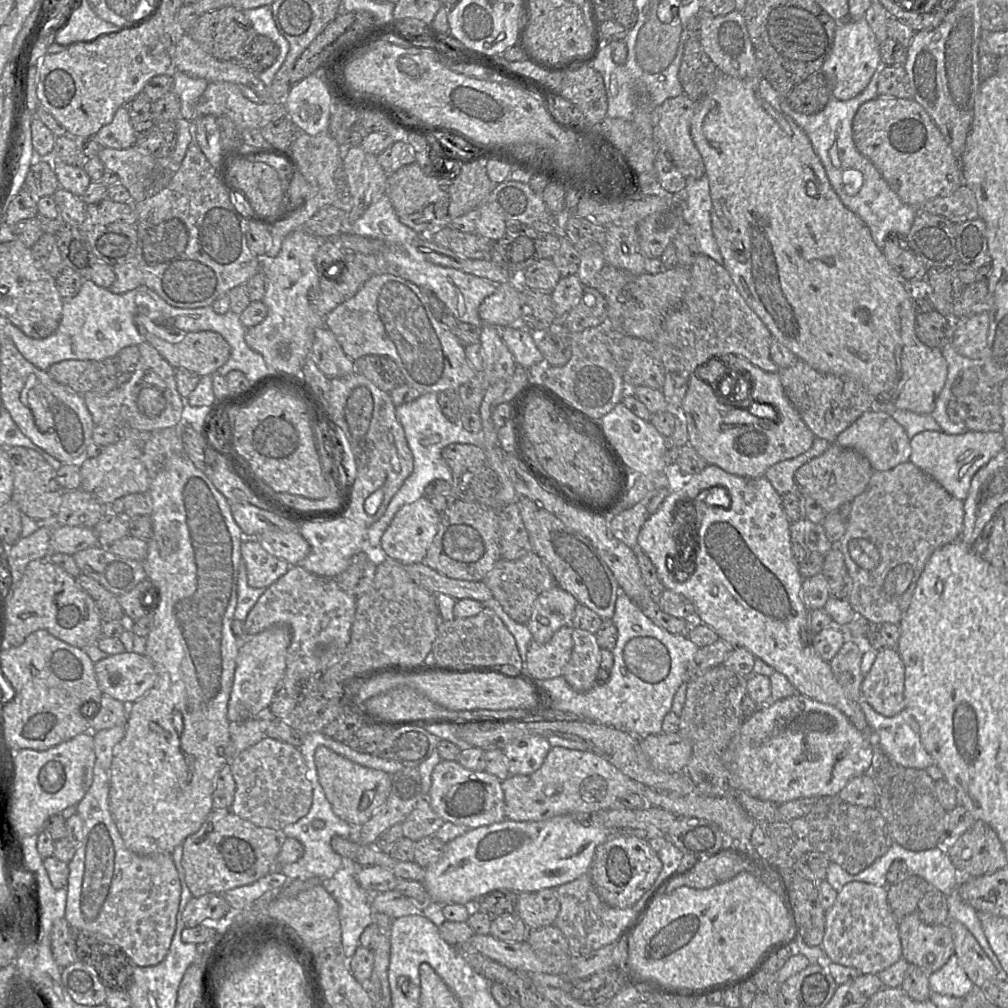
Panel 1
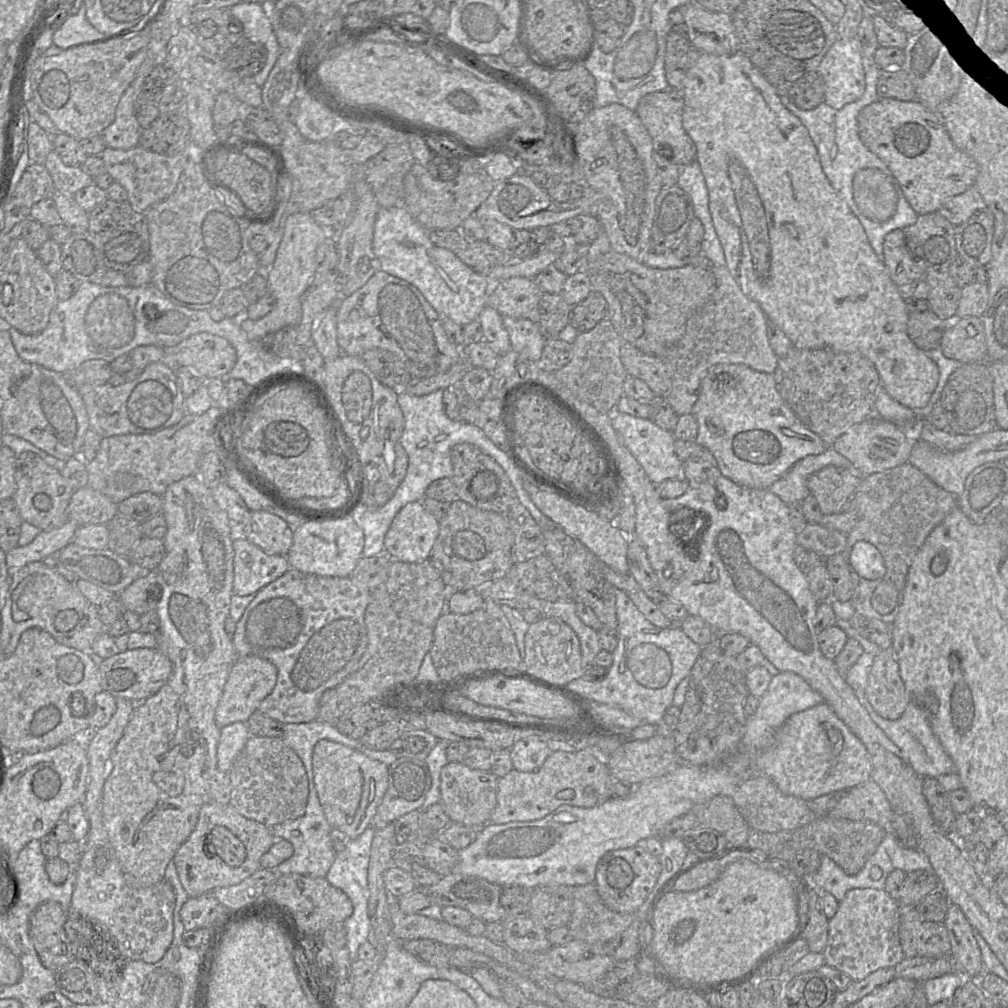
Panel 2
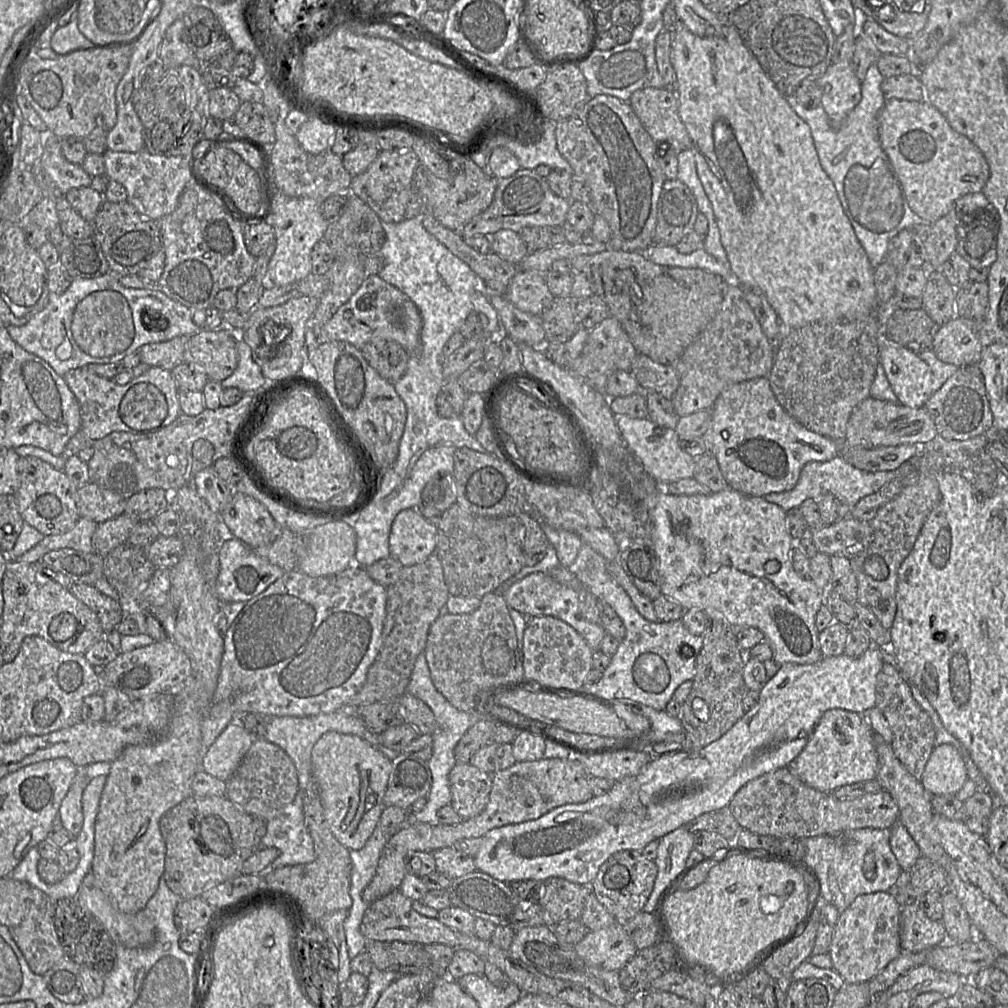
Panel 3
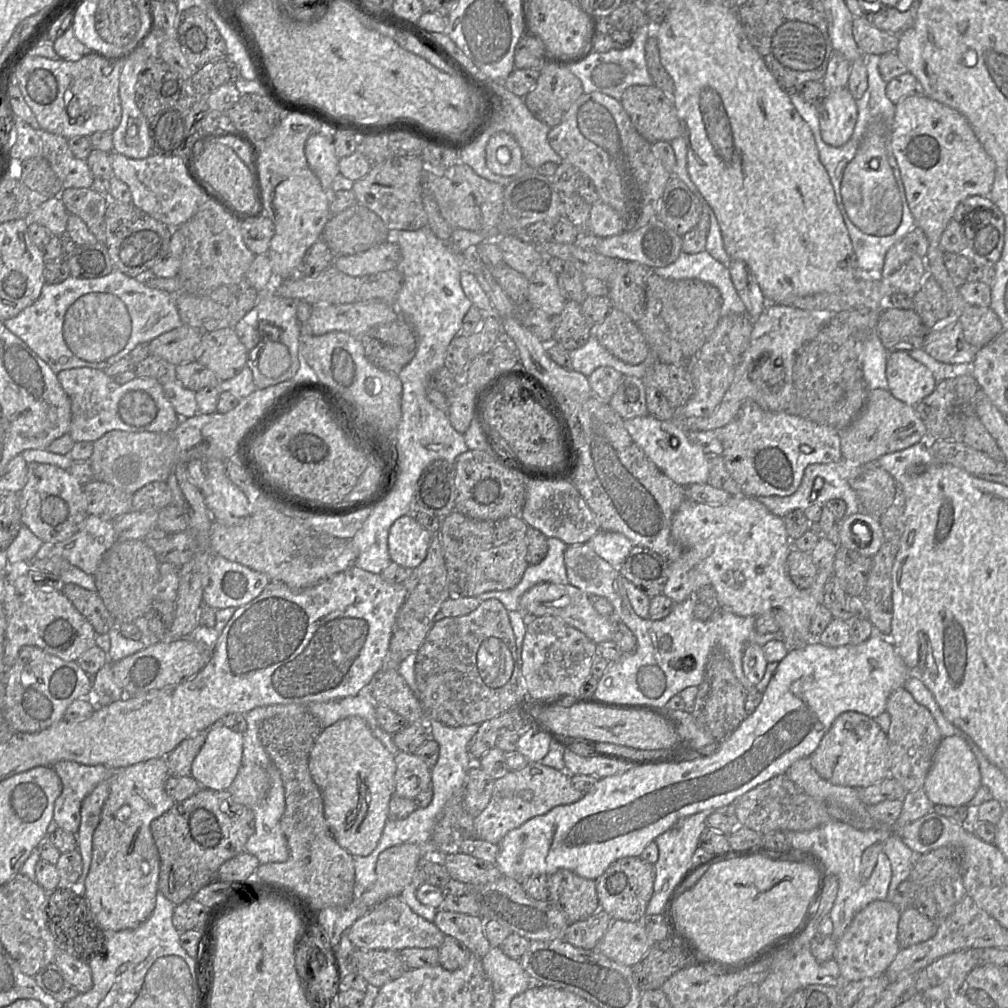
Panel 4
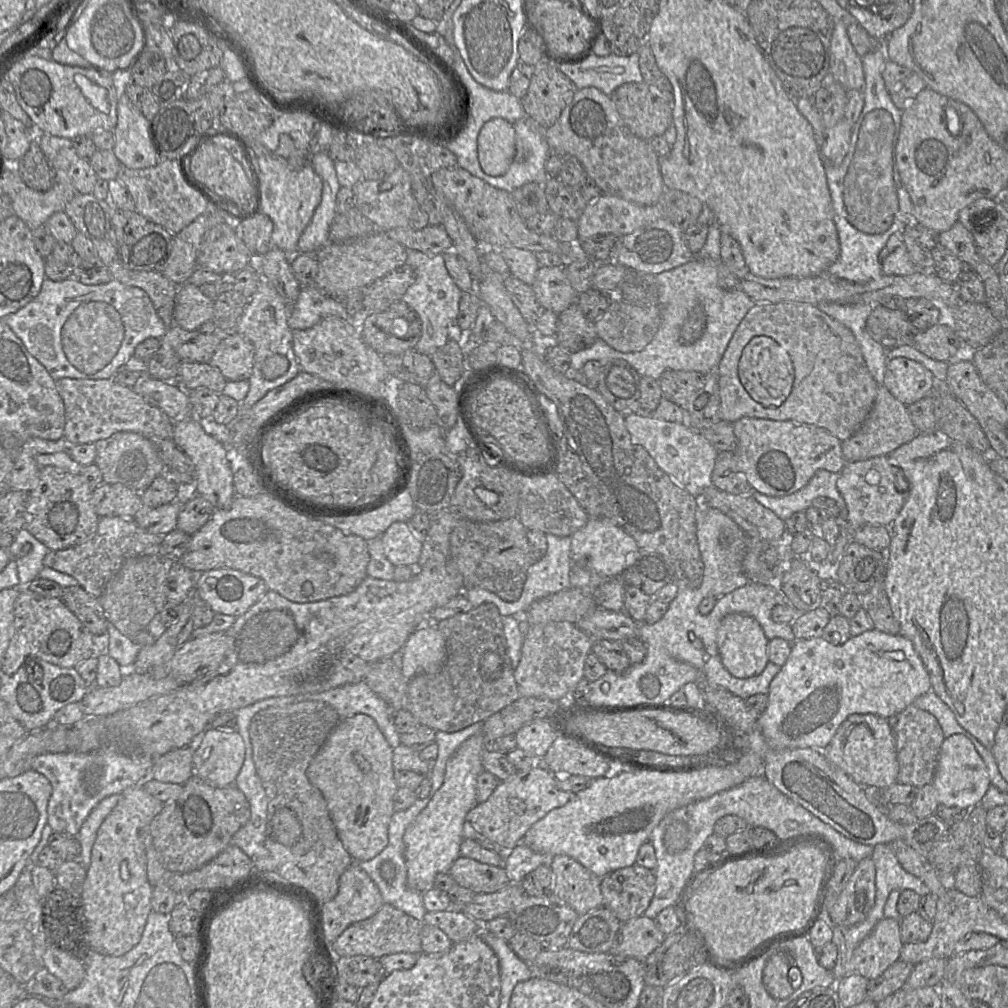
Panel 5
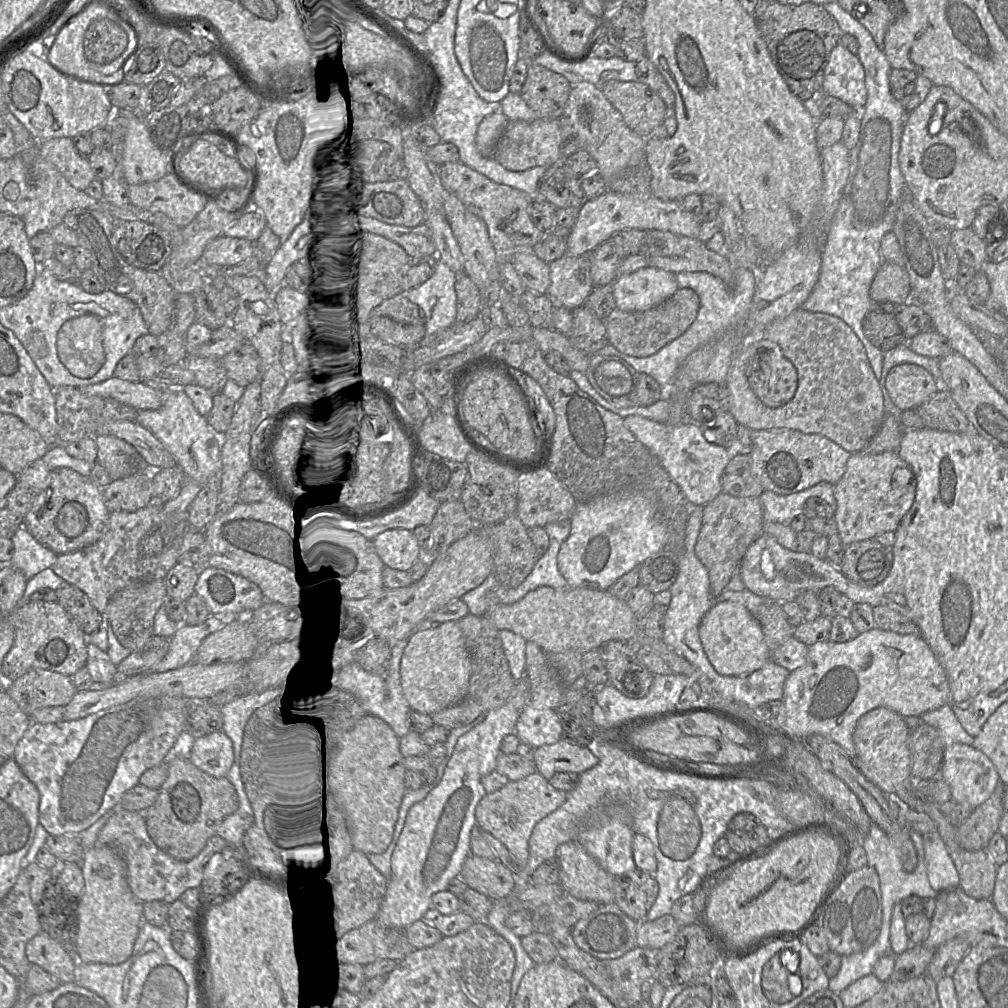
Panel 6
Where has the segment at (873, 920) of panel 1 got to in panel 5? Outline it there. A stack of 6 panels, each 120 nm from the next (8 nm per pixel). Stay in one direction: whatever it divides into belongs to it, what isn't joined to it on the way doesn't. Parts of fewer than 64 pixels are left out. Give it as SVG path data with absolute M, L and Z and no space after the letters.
M884 917L855 948L853 971L868 980L879 977L899 960L902 945L900 921Z

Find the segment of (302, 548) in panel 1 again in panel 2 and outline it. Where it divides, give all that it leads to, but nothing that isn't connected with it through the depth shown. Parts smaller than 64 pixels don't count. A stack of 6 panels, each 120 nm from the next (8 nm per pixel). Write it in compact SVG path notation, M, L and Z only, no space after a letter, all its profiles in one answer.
M250 511L241 523L233 525L235 535L241 534L249 542L270 555L286 556L293 542L293 530L289 525L282 518L266 511Z

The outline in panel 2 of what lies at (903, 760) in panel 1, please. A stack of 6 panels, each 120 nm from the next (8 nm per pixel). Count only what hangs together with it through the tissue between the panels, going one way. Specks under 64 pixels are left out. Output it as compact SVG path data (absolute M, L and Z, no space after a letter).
M863 696L859 701L875 724L899 748L904 759L919 776L937 778L940 775L957 773L953 760L933 733L930 721L925 712L914 702L909 702L899 719L888 720L880 716L873 709L866 696Z

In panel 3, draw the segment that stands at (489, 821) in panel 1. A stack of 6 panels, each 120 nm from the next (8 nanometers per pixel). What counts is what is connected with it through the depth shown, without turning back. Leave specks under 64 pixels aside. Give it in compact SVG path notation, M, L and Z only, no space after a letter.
M456 763L449 773L450 805L462 820L477 816L485 808L492 788L492 775L470 763Z

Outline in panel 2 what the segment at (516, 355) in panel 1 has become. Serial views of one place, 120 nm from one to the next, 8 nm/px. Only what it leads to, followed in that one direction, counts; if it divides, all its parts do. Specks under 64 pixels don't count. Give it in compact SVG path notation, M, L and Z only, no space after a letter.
M502 317L502 323L508 332L511 349L530 363L538 362L542 357L545 339L536 323L511 317Z

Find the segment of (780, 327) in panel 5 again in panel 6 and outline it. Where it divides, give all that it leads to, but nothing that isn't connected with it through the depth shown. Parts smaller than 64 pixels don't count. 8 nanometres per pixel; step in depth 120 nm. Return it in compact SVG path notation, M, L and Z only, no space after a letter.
M801 308L746 331L724 387L737 424L750 430L786 428L819 434L850 453L861 451L885 418L879 381L854 331L836 316Z

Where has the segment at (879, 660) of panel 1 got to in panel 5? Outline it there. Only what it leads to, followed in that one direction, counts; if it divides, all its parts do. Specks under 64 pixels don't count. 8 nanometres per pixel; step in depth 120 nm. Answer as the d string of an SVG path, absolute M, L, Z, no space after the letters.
M913 703L908 705L897 715L897 724L893 728L895 739L896 755L898 762L897 782L922 787L931 783L936 770L940 747L945 739L937 719L929 712L917 708Z

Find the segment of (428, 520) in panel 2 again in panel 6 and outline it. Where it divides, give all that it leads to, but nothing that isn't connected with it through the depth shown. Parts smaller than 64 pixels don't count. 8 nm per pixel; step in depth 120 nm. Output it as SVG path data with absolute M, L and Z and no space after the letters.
M396 528L386 530L371 540L374 551L384 566L407 571L420 557L420 547L412 531Z

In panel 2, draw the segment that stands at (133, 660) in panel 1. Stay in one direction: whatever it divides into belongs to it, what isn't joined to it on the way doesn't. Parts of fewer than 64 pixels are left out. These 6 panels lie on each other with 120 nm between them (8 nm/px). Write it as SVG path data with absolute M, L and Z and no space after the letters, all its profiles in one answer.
M157 647L126 649L99 664L102 690L114 697L125 698L134 703L141 703L155 694L168 681L171 672L171 661Z

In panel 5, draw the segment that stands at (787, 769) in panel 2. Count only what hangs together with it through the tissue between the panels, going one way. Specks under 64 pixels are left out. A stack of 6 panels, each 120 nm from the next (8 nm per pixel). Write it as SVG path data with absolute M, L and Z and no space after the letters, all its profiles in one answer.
M851 714L823 750L826 758L865 789L884 789L897 782L898 762L893 729L875 714Z

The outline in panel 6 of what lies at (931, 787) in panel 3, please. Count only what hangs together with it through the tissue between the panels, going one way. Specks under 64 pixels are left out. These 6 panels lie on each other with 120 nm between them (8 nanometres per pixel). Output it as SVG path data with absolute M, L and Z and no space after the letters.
M962 743L945 747L939 776L949 785L951 799L971 808L983 803L1000 782L999 775L989 758L972 745Z

